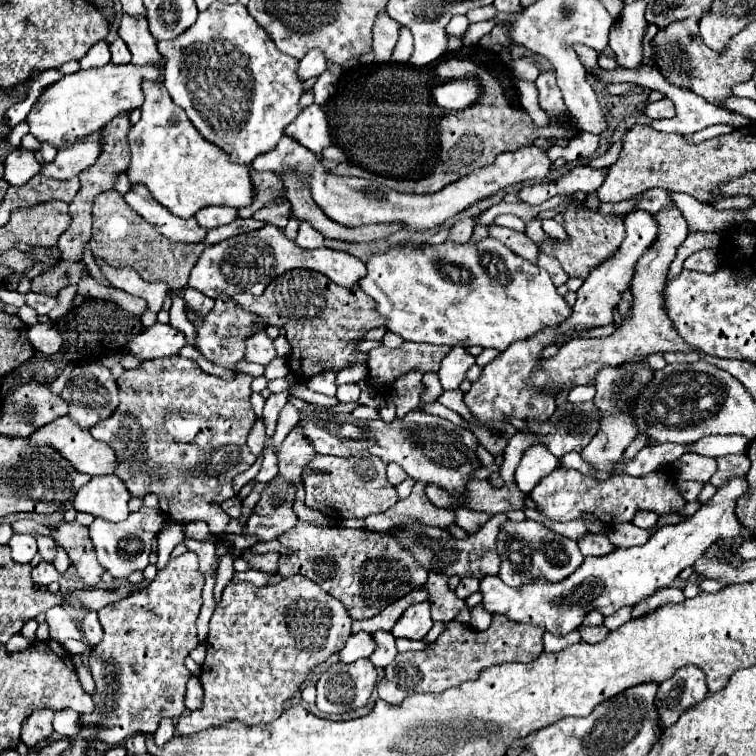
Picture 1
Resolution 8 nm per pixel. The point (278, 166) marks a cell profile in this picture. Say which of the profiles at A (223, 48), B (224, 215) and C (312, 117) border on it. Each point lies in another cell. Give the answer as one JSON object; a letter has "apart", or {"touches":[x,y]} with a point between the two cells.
{"A":{"touches":[268,150]},"B":"apart","C":{"touches":[300,143]}}

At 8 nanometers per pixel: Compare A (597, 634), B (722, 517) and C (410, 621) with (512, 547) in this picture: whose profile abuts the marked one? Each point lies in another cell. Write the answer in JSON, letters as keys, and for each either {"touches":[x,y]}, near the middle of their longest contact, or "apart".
{"A":"apart","B":{"touches":[539,579]},"C":"apart"}

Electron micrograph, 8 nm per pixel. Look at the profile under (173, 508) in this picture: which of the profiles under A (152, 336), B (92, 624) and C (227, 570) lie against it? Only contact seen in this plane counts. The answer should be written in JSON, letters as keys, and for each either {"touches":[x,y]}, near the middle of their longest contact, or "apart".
{"A":{"touches":[160,356]},"B":"apart","C":"apart"}

